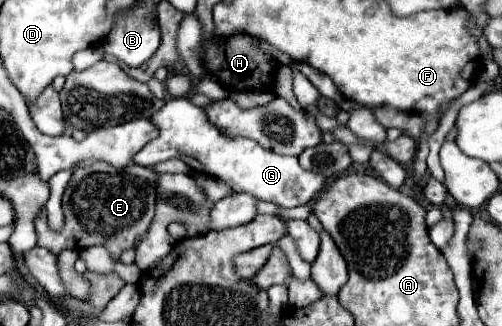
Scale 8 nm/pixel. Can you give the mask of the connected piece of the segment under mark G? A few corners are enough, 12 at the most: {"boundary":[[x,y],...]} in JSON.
{"boundary":[[190,99],[152,117],[132,161],[196,159],[232,191],[306,205],[326,179],[298,157],[224,135]]}

